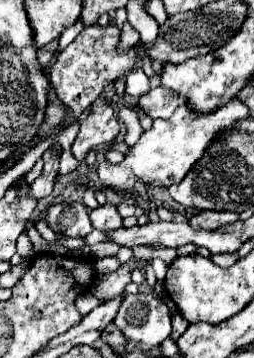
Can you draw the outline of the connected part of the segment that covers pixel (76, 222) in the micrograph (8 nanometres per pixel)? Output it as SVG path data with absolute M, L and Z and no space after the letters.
M58 202L46 210L46 224L64 238L88 236L92 232L90 210L80 202Z

